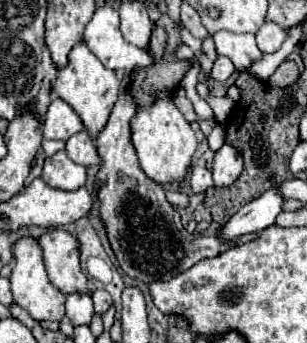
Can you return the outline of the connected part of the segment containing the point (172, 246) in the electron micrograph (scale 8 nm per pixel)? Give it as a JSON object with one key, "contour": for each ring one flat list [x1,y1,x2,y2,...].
{"contour":[[126,89,120,93,106,127,100,131,96,139,98,155,102,157,102,169,98,171,98,199,100,199,100,217,106,225,108,239,116,259,126,275,132,279,154,283,154,281,170,281,178,273,190,269,194,263,210,257,218,257,226,249,234,249,246,241,258,237,258,233,246,233,246,237,238,237,238,241,222,241,222,237,192,237,184,235,186,231,174,219,174,207,166,201,164,189,148,179,138,165,136,151,130,143,130,119,136,113,136,105]]}

